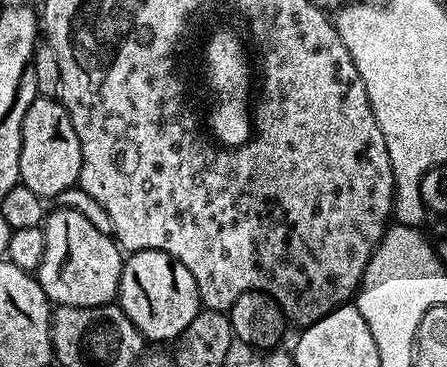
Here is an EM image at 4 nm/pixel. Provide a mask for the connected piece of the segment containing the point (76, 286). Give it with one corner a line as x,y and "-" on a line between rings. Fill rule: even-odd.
56,207
47,212
42,224
46,233
46,253
42,265
34,273
40,280
40,288
53,304
59,306
106,306
117,298
120,289
120,270
124,268
121,248
115,238
106,233
98,233
82,213

